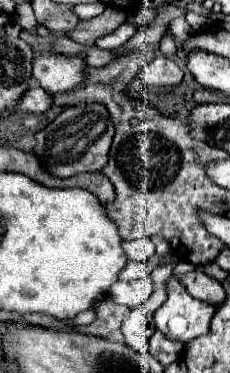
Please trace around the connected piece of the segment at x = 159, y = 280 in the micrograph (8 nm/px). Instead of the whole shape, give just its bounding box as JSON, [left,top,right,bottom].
[122,264,174,354]

